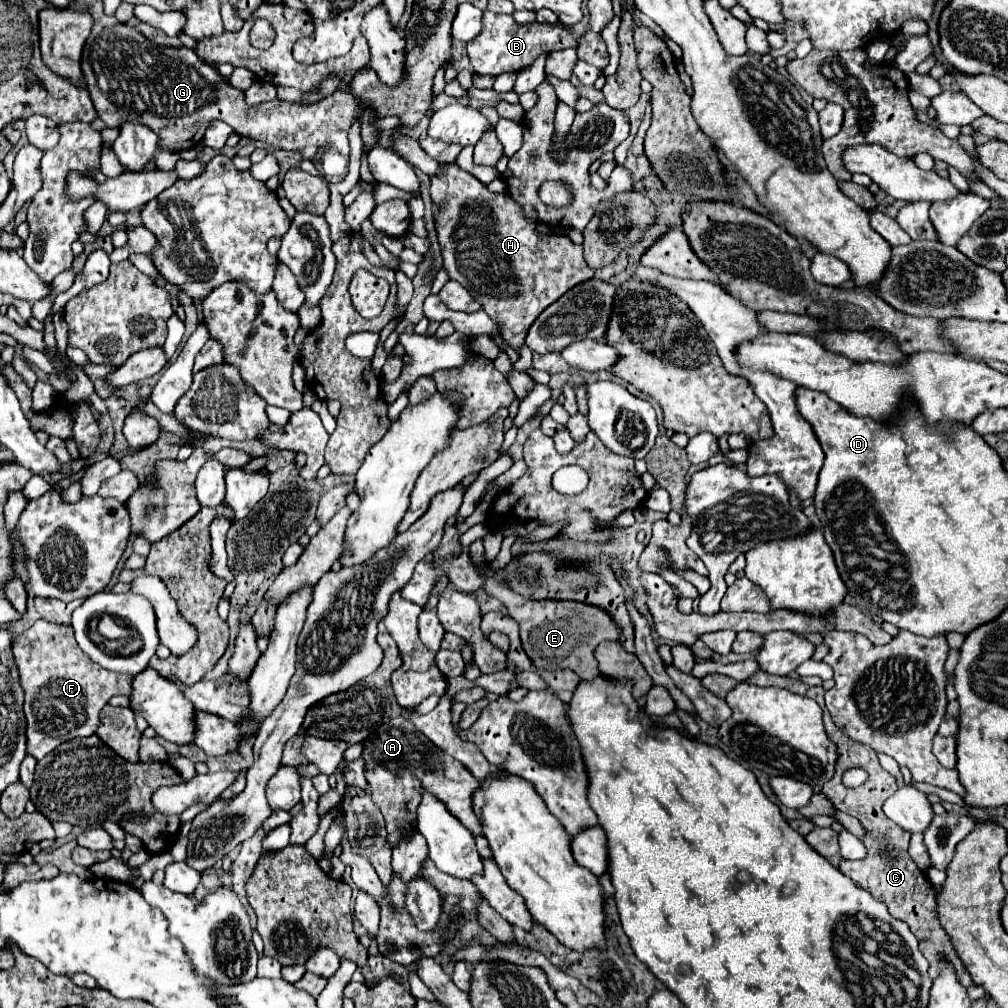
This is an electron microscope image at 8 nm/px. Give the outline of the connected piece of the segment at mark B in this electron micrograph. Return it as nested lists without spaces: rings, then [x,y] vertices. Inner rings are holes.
[[[484,11],[480,35],[476,39],[468,41],[468,57],[470,57],[470,63],[476,73],[500,75],[504,71],[518,71],[518,69],[530,67],[542,51],[552,53],[556,49],[566,49],[566,47],[576,47],[576,41],[562,27],[546,25],[546,23],[518,25],[512,19],[512,15],[498,15],[492,11]]]

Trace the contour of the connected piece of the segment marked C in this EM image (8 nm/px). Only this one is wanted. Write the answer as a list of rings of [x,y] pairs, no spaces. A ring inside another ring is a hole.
[[[824,711],[822,715],[824,719],[824,727],[826,727],[826,733],[828,737],[836,743],[836,749],[838,749],[838,761],[836,761],[836,773],[834,777],[822,787],[824,795],[834,803],[834,807],[838,811],[844,811],[852,817],[856,817],[862,827],[868,831],[868,835],[864,837],[866,841],[866,847],[868,849],[868,861],[842,861],[840,863],[840,871],[844,875],[848,875],[858,887],[866,889],[874,899],[882,901],[888,905],[888,911],[892,913],[892,917],[896,919],[902,919],[904,923],[908,923],[910,931],[916,935],[918,943],[920,943],[920,951],[922,955],[928,959],[930,963],[930,969],[928,969],[928,975],[930,977],[936,977],[938,973],[938,963],[936,963],[936,957],[940,953],[944,953],[950,963],[954,965],[958,977],[960,977],[960,983],[970,987],[972,985],[972,977],[970,973],[966,971],[962,959],[958,957],[956,949],[952,947],[952,941],[948,937],[948,933],[944,931],[944,927],[940,925],[940,919],[936,915],[936,899],[934,899],[934,889],[930,885],[930,881],[926,879],[926,875],[916,867],[916,863],[910,859],[908,855],[908,841],[910,841],[910,835],[900,829],[894,821],[888,821],[888,817],[884,815],[882,811],[882,805],[884,801],[898,791],[898,783],[896,783],[896,777],[890,775],[888,771],[882,769],[882,765],[878,763],[877,753],[870,747],[870,745],[864,745],[864,743],[856,743],[852,741],[848,735],[844,735],[836,725],[832,725],[830,717],[828,717],[828,711]],[[848,767],[866,767],[870,779],[856,787],[856,789],[848,789],[842,785],[840,777],[842,773],[848,769]]]

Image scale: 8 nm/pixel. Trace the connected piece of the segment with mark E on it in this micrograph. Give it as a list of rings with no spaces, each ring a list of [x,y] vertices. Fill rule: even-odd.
[[[486,581],[486,593],[500,599],[510,617],[520,625],[520,639],[526,655],[534,661],[536,667],[558,671],[558,669],[572,669],[582,679],[598,677],[598,661],[594,651],[598,643],[606,639],[618,639],[622,635],[622,627],[612,619],[608,611],[596,605],[588,605],[582,601],[558,601],[558,599],[542,599],[530,601],[520,597],[518,593],[510,591],[502,583]]]

